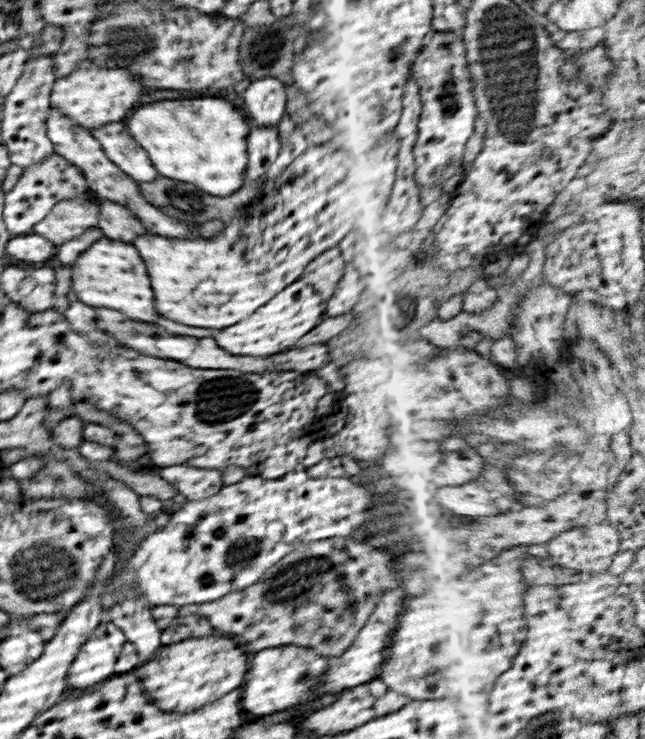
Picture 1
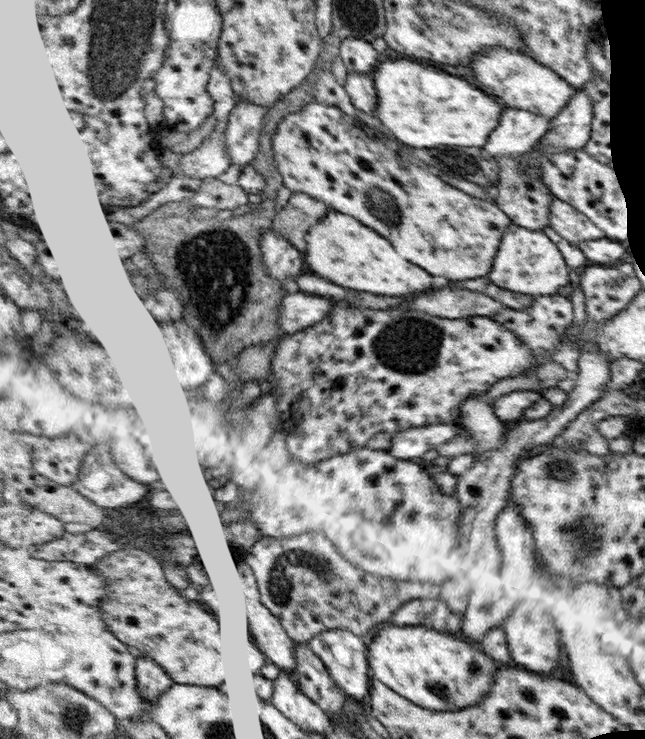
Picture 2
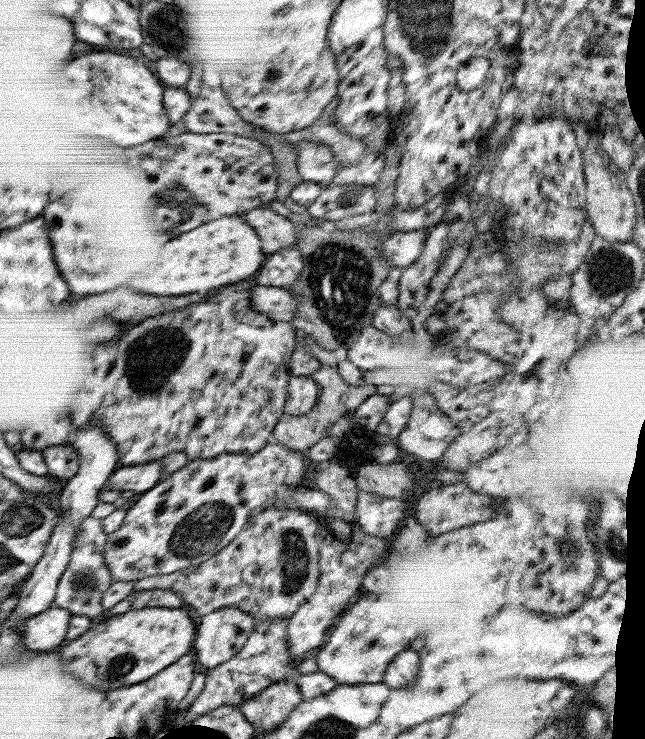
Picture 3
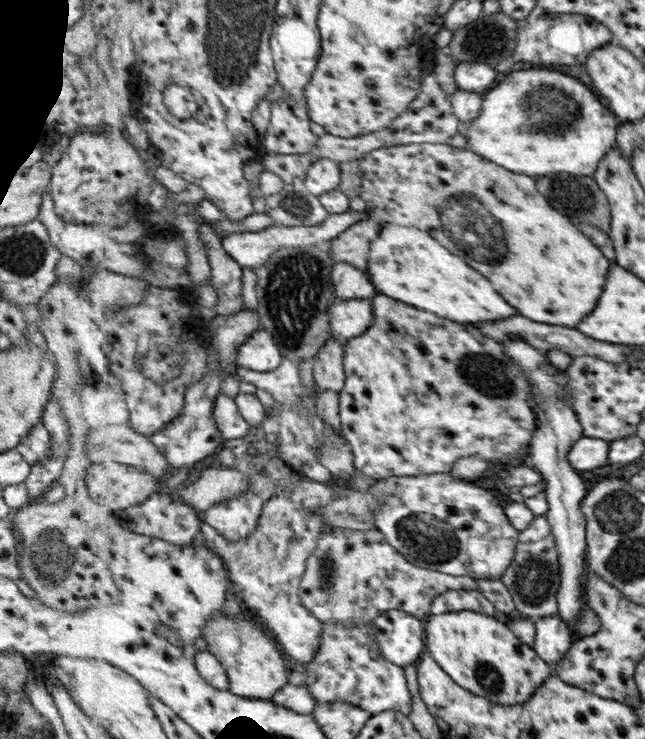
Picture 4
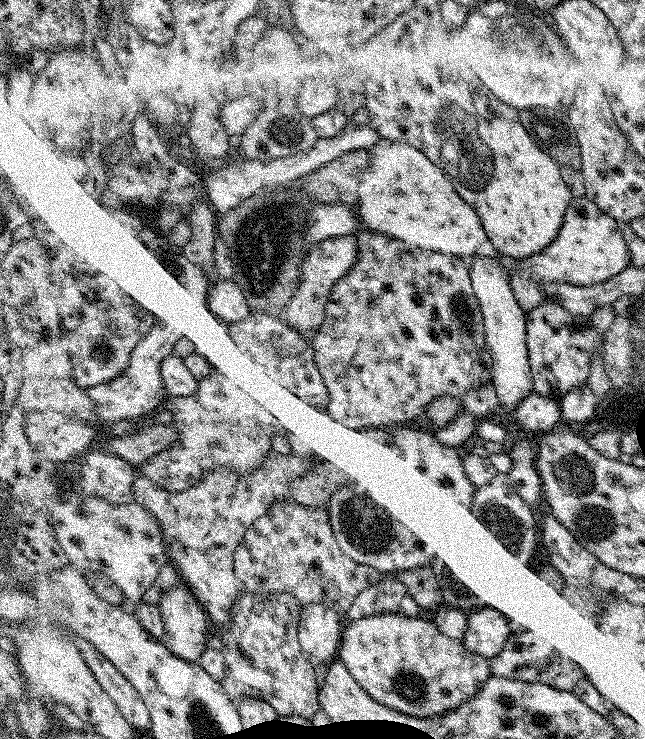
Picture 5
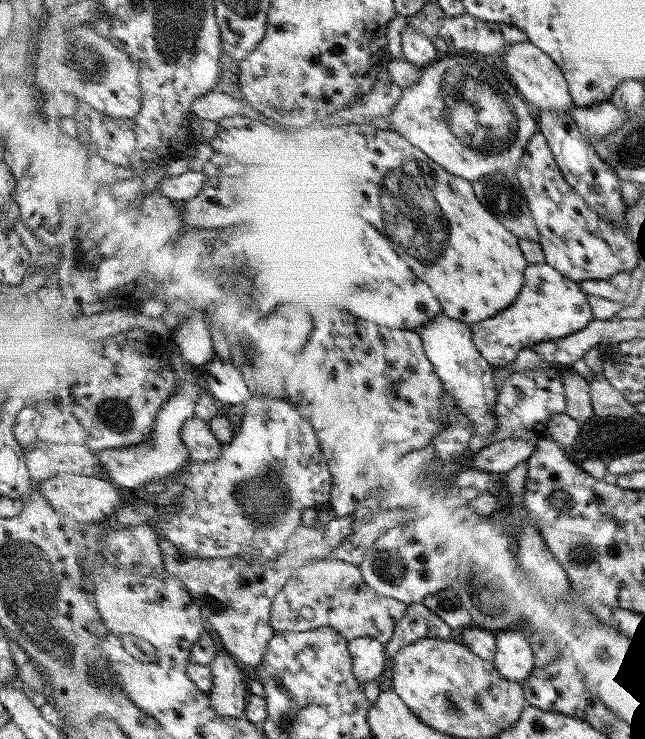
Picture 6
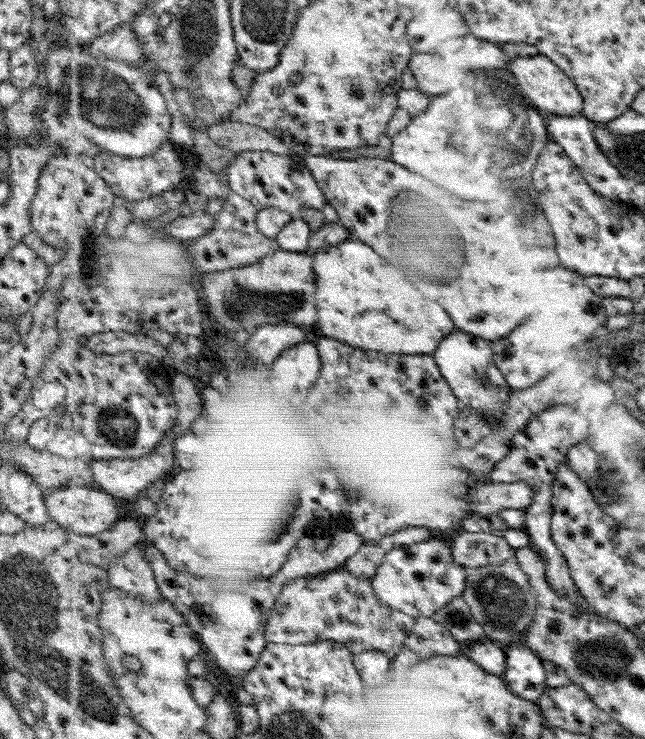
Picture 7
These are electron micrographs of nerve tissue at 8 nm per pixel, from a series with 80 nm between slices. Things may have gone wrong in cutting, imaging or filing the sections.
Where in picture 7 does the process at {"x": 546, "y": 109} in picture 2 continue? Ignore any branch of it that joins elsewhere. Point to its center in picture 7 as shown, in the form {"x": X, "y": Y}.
{"x": 550, "y": 89}

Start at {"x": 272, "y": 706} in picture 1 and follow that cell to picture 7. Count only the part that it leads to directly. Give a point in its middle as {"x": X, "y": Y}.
{"x": 374, "y": 666}

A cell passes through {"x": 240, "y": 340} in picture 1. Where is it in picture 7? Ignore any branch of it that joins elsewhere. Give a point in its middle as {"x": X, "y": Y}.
{"x": 362, "y": 299}

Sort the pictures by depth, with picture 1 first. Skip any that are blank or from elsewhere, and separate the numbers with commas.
1, 2, 3, 4, 5, 6, 7

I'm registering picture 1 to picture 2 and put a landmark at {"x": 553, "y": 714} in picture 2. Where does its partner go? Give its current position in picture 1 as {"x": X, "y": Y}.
{"x": 81, "y": 722}

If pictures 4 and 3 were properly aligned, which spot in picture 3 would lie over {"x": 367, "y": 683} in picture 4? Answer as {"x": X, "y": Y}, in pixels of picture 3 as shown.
{"x": 248, "y": 677}

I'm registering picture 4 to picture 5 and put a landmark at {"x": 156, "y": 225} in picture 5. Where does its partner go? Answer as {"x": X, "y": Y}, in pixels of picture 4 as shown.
{"x": 180, "y": 290}

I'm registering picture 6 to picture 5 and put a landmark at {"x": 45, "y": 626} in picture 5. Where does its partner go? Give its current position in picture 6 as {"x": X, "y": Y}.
{"x": 86, "y": 696}

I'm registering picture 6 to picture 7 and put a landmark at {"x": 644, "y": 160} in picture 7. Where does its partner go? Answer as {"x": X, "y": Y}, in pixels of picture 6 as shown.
{"x": 624, "y": 152}

